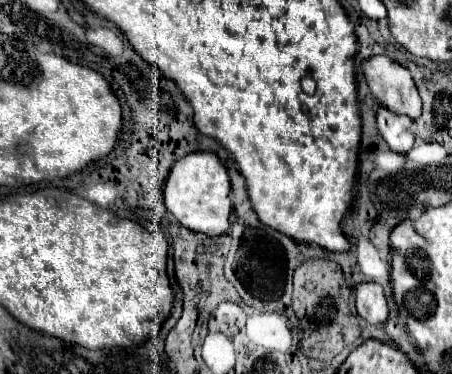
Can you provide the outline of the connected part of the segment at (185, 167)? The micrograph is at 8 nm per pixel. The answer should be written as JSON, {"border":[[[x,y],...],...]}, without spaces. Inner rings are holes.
{"border":[[[189,152],[177,158],[165,180],[165,206],[167,210],[189,230],[203,232],[207,236],[225,234],[229,228],[229,176],[221,160],[211,152]]]}

